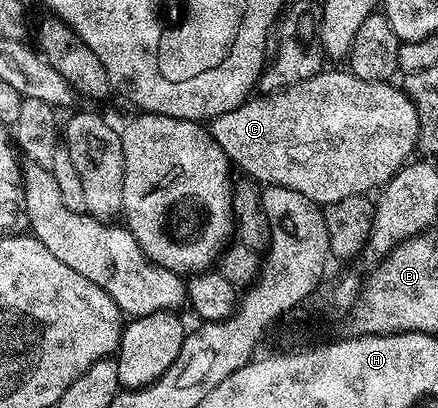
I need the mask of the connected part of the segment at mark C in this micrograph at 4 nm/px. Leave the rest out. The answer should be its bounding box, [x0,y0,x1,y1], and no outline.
[210,70,420,206]

